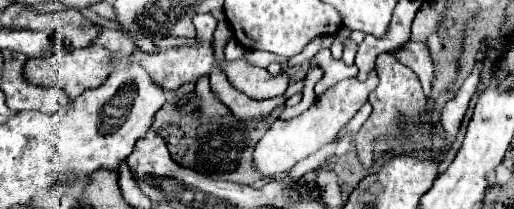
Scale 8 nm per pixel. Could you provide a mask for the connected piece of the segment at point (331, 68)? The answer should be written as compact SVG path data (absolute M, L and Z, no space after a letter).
M321 50L321 52L315 56L315 60L319 62L319 66L321 66L323 72L325 72L323 78L315 84L315 94L323 94L323 92L327 92L329 88L333 88L337 82L341 82L341 80L345 80L345 78L355 78L357 72L359 72L357 66L347 66L347 64L343 64L341 60L335 60L329 50Z

